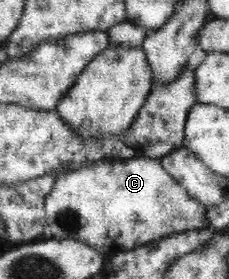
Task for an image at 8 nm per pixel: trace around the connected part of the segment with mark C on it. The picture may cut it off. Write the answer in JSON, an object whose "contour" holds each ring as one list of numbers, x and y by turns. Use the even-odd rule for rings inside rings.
{"contour":[[147,155,129,159,105,158,91,167,81,167,59,175,45,200,45,213,53,238,65,237,82,241,105,256,129,251,173,233,198,231,210,227,207,217,210,207,192,198,187,190,166,172,159,159]]}

